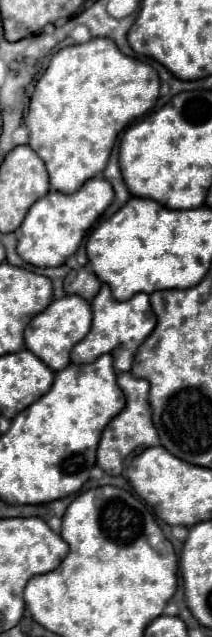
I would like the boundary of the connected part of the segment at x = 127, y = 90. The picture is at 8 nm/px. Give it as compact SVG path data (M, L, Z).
M95 37L83 45L71 45L57 51L49 61L47 71L35 85L25 117L25 125L31 131L29 147L45 161L51 179L51 189L61 193L75 193L75 189L79 189L87 179L93 179L95 175L103 173L117 135L133 119L145 115L155 105L157 97L157 71L147 63L123 55L117 45L107 37Z

